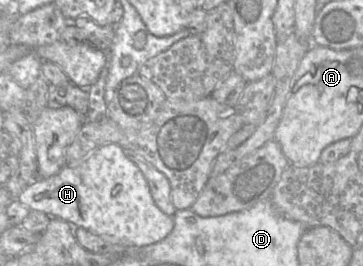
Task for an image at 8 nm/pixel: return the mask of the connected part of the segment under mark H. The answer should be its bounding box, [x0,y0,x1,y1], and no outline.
[17,144,174,248]

